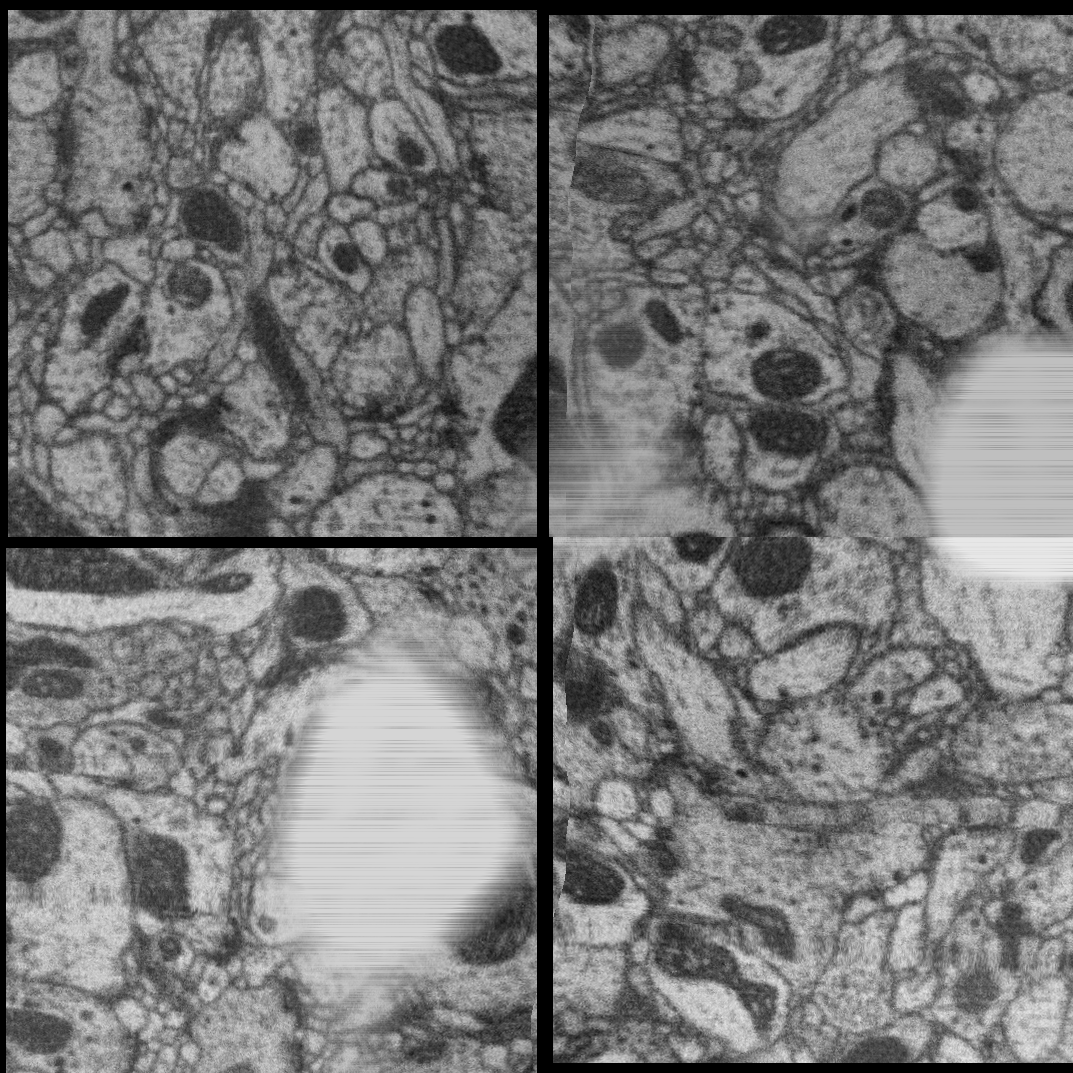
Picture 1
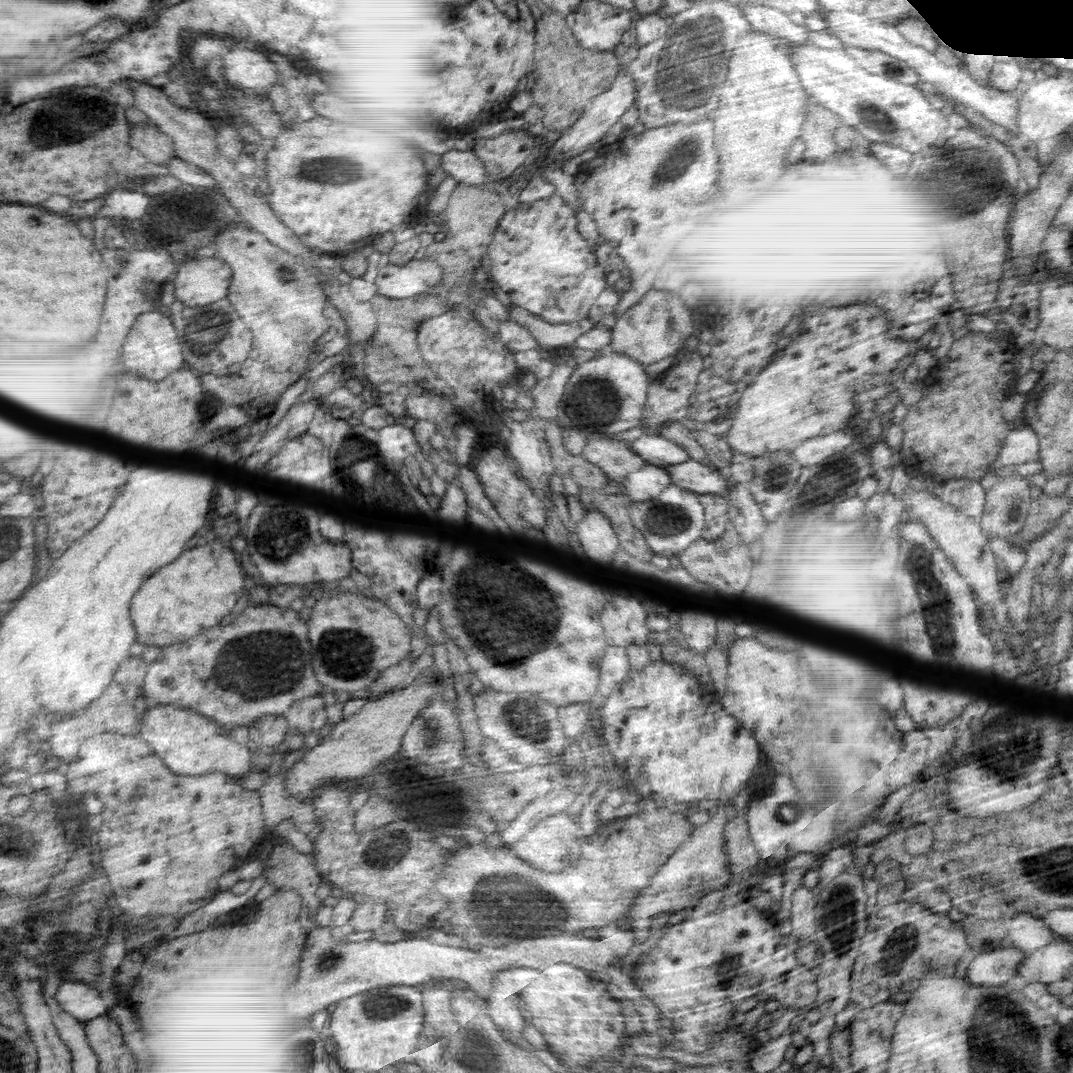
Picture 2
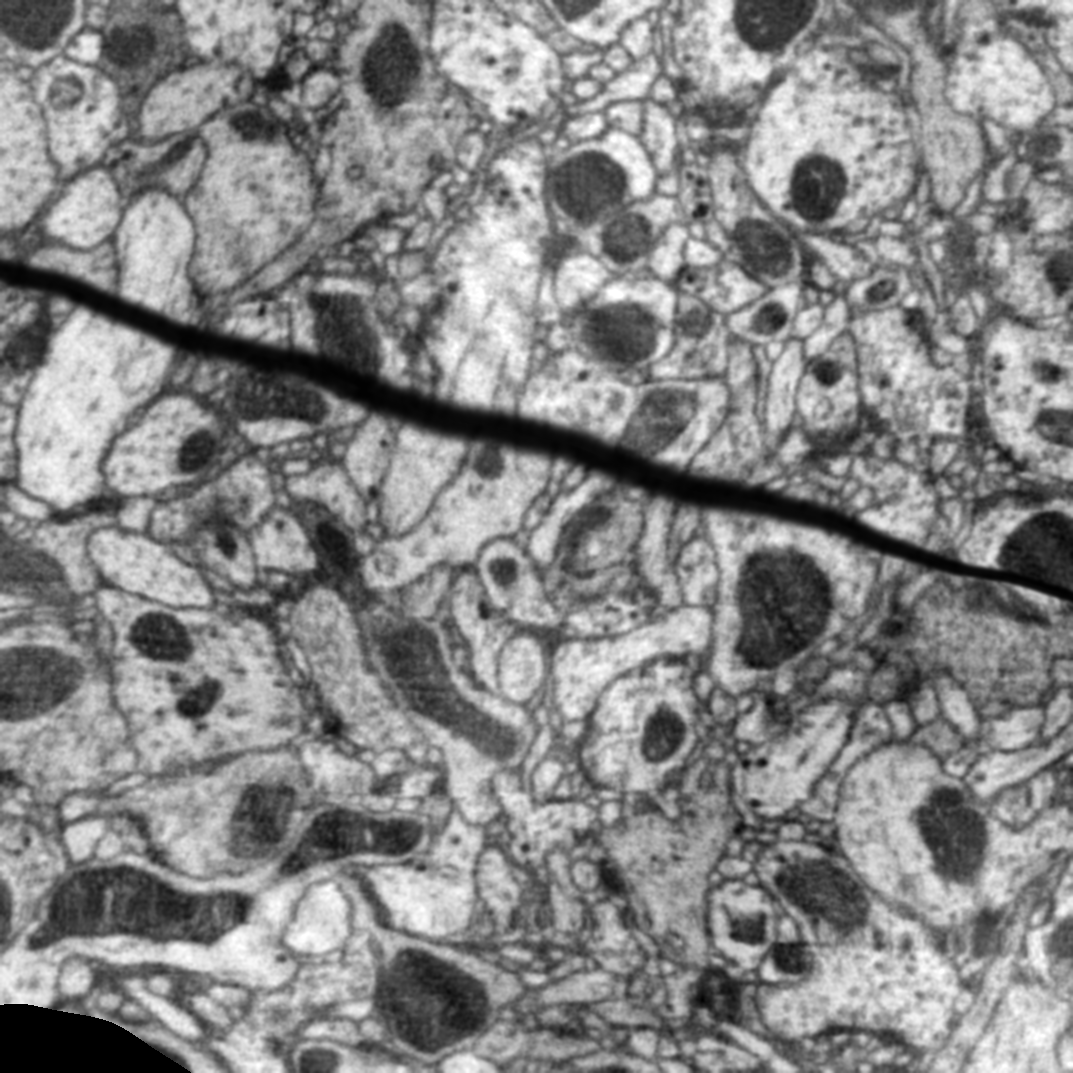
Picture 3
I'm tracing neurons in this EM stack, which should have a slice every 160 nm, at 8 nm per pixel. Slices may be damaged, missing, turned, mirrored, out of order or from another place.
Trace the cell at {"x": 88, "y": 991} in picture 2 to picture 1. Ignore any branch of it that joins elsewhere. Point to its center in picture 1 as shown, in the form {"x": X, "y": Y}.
{"x": 915, "y": 889}

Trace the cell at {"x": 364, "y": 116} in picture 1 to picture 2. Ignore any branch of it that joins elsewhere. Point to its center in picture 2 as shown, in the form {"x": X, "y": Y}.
{"x": 668, "y": 398}

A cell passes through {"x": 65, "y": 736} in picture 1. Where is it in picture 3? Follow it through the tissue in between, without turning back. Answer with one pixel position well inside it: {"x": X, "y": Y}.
{"x": 942, "y": 737}

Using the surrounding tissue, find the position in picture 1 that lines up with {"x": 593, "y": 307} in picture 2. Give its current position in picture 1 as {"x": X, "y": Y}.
{"x": 422, "y": 48}

